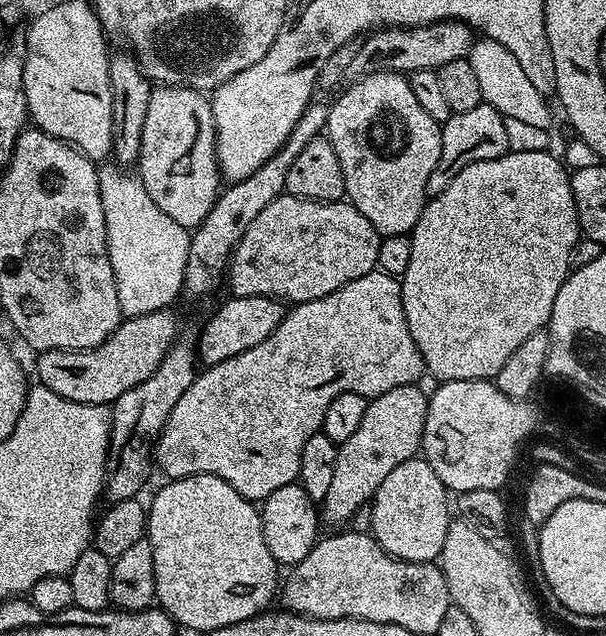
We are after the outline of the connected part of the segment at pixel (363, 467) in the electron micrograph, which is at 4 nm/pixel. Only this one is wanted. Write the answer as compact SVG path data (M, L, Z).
M413 384L402 388L390 388L390 392L382 392L369 401L366 416L362 416L362 424L358 424L358 429L352 433L350 440L341 442L336 447L334 477L322 503L322 514L327 521L329 518L332 522L351 523L354 512L358 512L360 506L371 503L372 498L378 492L378 488L382 484L380 474L390 476L390 472L394 472L394 468L398 468L398 464L417 457L421 453L428 399L429 397L423 395Z

